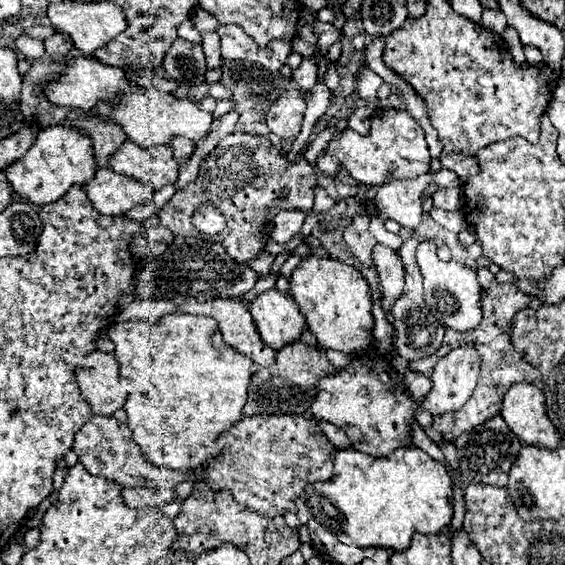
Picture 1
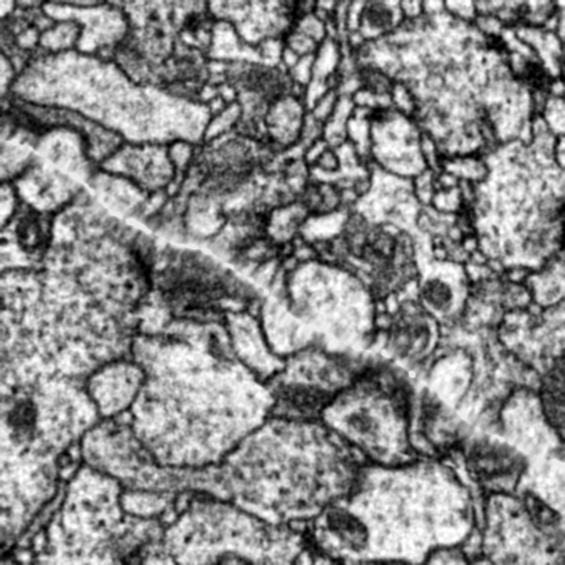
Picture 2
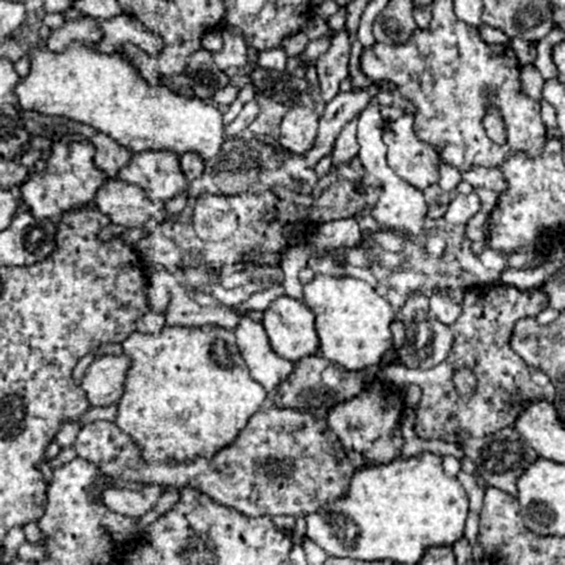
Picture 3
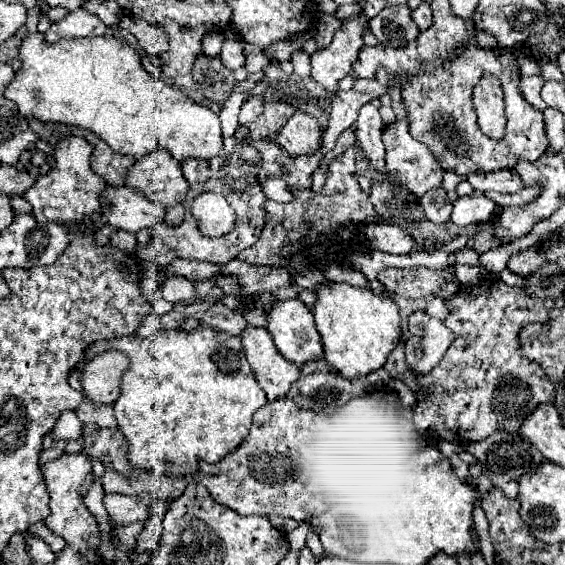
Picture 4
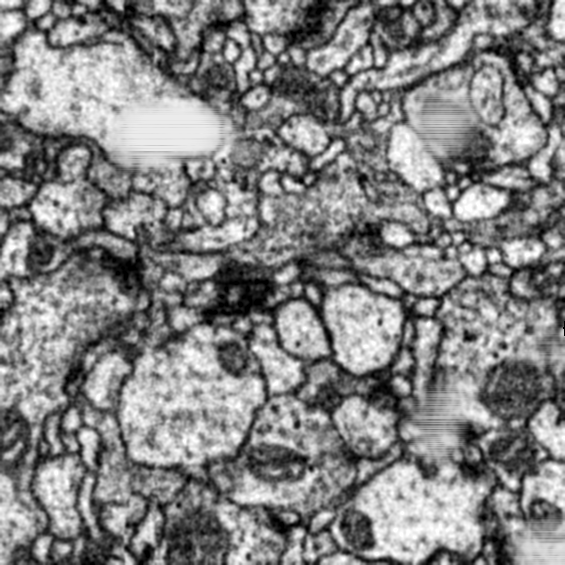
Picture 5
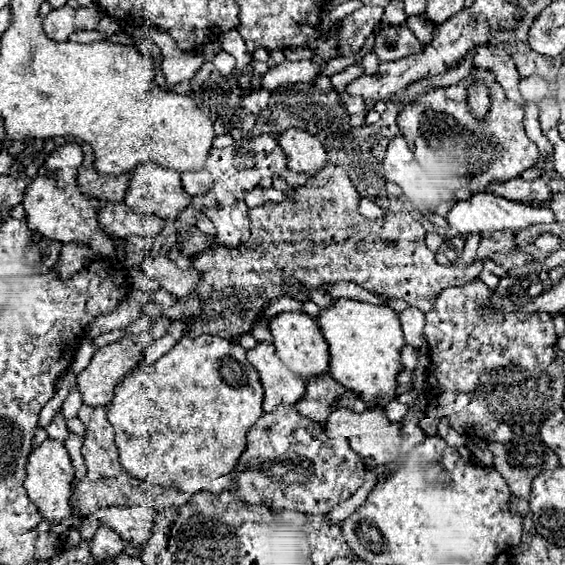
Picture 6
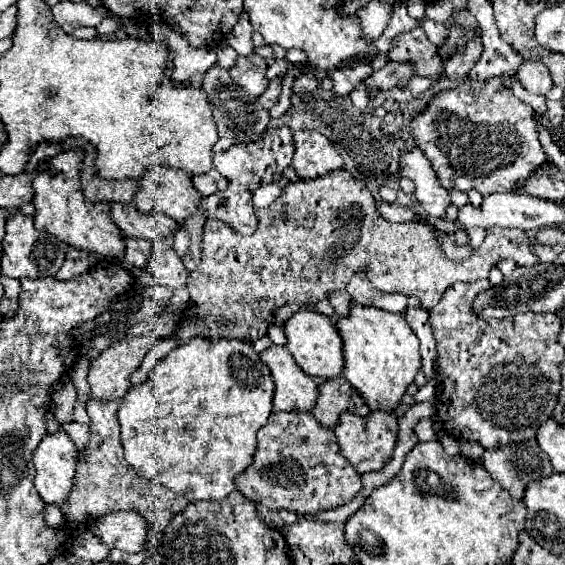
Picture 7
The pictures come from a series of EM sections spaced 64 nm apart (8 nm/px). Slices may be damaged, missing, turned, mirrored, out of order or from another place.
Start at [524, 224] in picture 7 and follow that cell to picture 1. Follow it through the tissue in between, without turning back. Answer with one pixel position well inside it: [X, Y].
[447, 200]

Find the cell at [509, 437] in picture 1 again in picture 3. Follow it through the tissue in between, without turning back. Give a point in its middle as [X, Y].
[500, 458]

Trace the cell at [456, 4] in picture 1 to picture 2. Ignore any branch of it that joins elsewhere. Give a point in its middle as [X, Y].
[458, 0]

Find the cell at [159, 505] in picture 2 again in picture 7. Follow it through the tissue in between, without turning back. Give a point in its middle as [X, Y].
[126, 531]

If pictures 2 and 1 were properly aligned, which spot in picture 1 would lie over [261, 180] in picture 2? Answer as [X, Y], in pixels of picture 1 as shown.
[266, 182]

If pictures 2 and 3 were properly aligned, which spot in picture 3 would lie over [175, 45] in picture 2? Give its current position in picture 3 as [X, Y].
[186, 51]

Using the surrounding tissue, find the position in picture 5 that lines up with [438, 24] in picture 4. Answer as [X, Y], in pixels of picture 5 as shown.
[438, 17]

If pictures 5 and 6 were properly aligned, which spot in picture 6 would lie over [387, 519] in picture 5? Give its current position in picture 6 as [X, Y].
[395, 523]

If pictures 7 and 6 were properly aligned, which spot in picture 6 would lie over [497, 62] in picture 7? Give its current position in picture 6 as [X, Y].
[489, 65]

